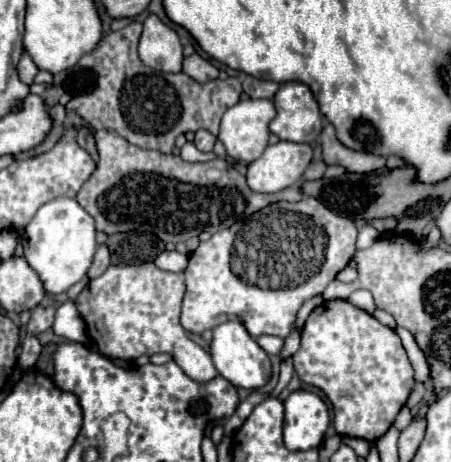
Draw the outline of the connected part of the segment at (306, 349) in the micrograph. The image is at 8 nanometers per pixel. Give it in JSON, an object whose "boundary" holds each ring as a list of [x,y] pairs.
{"boundary":[[[342,299],[324,301],[310,313],[302,329],[302,345],[294,353],[294,369],[304,383],[320,387],[330,399],[334,407],[334,427],[338,435],[360,437],[368,441],[378,441],[392,427],[398,411],[406,405],[410,393],[416,387],[414,369],[394,329],[382,325],[370,313],[364,313],[362,309],[356,309],[350,301]]]}

